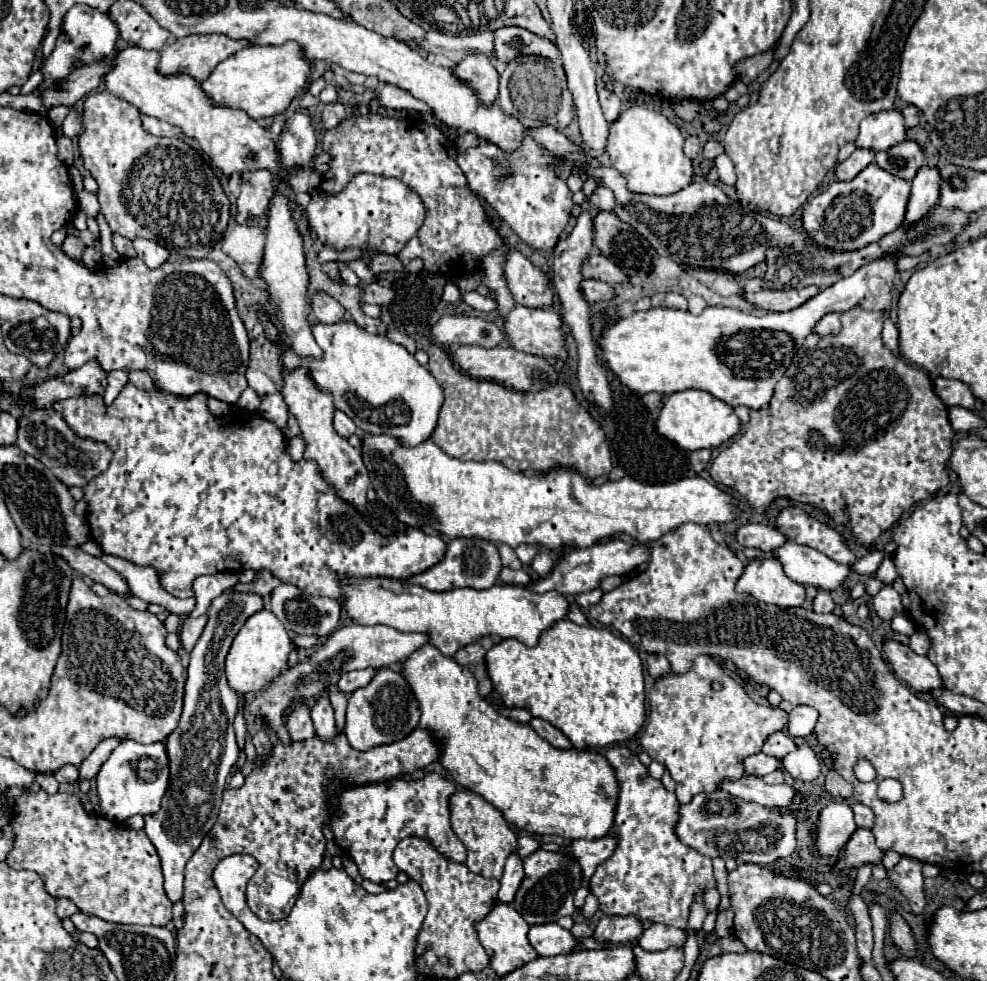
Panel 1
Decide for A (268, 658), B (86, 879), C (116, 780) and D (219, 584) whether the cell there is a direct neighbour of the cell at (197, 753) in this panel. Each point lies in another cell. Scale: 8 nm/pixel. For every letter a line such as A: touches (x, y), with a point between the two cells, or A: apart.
A: touches (230, 647)
B: touches (160, 864)
C: touches (167, 784)
D: touches (216, 596)

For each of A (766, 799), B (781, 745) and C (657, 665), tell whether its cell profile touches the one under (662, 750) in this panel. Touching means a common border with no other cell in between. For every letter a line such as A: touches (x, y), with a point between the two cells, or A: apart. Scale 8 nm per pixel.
A: touches (730, 778)
B: touches (768, 736)
C: touches (663, 674)

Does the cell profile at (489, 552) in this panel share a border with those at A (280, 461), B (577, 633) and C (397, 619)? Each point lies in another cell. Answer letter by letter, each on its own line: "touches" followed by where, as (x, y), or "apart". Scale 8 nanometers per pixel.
A: touches (429, 566)
B: apart
C: touches (448, 590)

